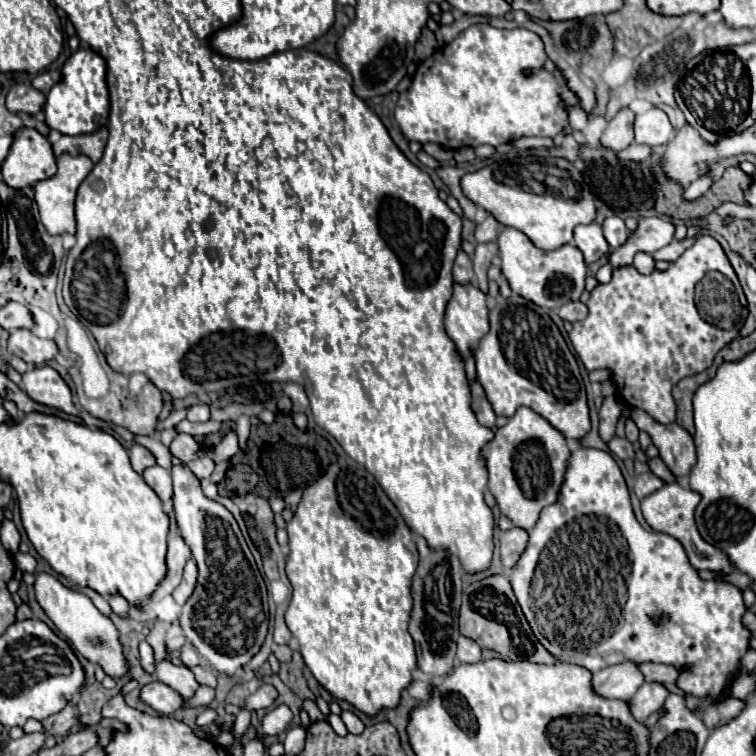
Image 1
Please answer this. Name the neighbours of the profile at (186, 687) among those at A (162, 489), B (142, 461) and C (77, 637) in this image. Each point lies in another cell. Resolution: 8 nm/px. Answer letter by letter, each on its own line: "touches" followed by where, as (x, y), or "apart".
A: apart
B: apart
C: apart

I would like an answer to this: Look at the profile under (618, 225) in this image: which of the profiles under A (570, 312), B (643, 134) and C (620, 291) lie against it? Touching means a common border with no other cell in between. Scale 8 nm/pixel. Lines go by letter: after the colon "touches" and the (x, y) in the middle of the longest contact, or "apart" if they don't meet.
A: apart
B: apart
C: apart

